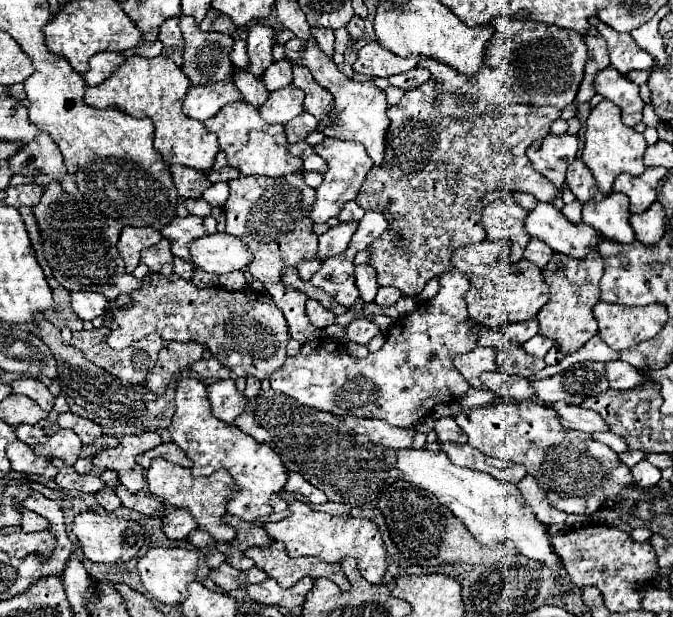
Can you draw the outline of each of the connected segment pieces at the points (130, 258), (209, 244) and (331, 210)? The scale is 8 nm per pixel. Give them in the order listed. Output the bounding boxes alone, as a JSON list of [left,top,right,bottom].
[[117,226,161,274],[189,232,251,274],[311,138,373,222]]

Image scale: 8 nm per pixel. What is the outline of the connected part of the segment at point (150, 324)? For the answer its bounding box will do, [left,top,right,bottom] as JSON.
[107,272,289,380]

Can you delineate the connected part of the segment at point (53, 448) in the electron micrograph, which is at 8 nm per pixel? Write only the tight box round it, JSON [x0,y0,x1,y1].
[33,430,83,466]

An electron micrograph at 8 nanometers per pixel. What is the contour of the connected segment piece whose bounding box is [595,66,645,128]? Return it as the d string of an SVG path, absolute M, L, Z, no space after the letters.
M609 66L595 76L595 90L621 108L621 120L627 126L633 128L641 122L641 110L645 102L639 96L639 86L633 84L627 76Z

